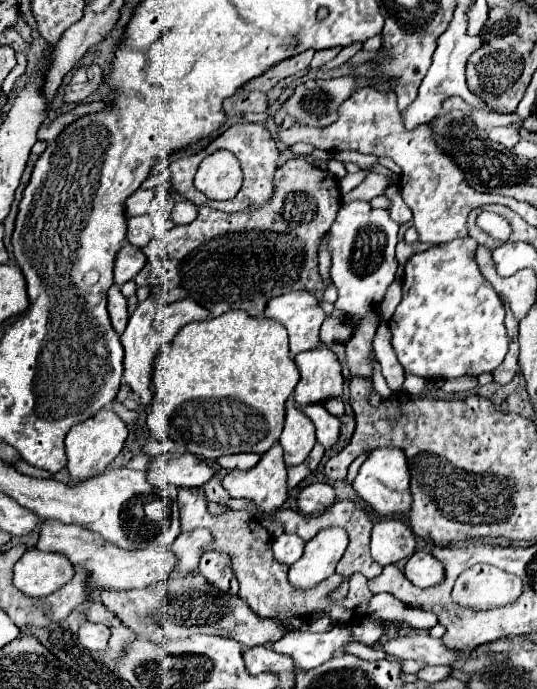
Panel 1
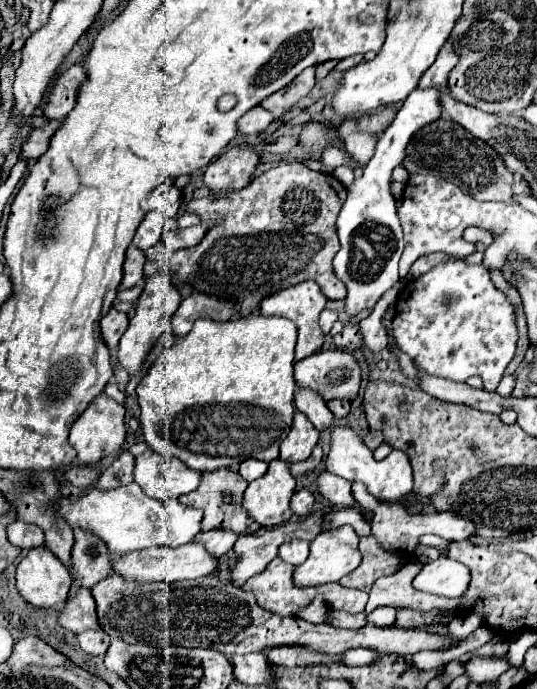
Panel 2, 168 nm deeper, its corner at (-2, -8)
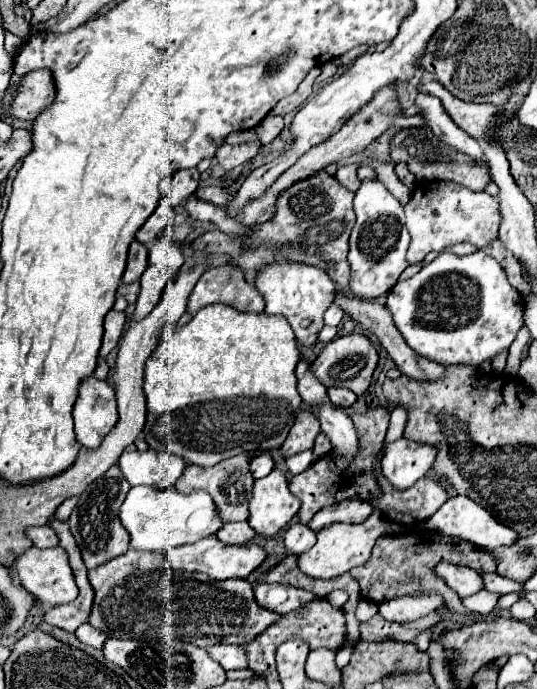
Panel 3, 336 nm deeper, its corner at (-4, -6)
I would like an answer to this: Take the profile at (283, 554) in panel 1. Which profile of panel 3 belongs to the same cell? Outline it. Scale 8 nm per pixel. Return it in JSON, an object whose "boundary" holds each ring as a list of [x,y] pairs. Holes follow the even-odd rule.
{"boundary":[[[296,522],[296,524],[290,524],[286,534],[284,534],[284,544],[286,544],[286,550],[300,556],[304,554],[306,550],[310,550],[314,544],[316,544],[316,532],[310,530],[308,526]]]}

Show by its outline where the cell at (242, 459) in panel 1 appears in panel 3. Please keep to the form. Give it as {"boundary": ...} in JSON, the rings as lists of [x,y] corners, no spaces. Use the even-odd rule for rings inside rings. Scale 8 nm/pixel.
{"boundary":[[[262,452],[262,454],[258,454],[258,456],[252,458],[250,472],[252,472],[254,478],[264,478],[264,476],[268,476],[272,470],[274,470],[274,458],[272,458],[272,454]]]}

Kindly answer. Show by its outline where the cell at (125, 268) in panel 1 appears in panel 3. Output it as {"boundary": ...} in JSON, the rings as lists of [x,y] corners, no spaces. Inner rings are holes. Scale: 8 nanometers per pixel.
{"boundary":[[[134,240],[128,250],[128,264],[126,264],[122,282],[124,284],[136,282],[142,276],[142,272],[146,270],[146,264],[148,264],[148,248],[144,244],[140,244],[138,240]]]}

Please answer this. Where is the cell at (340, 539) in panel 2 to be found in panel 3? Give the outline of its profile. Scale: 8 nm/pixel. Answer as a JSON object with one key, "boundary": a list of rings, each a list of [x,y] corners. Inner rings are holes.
{"boundary":[[[374,510],[374,516],[362,524],[330,524],[318,532],[318,542],[308,552],[298,556],[298,568],[312,578],[334,578],[338,574],[346,574],[350,568],[364,564],[370,558],[372,546],[380,536],[396,534],[398,528],[400,526],[386,522],[378,510]]]}

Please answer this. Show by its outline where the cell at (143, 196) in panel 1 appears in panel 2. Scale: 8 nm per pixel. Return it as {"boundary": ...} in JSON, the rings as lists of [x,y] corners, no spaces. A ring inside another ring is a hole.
{"boundary":[[[168,180],[150,194],[150,198],[144,202],[144,208],[146,212],[156,210],[162,212],[166,218],[174,218],[180,208],[180,190],[174,186],[174,182]]]}

